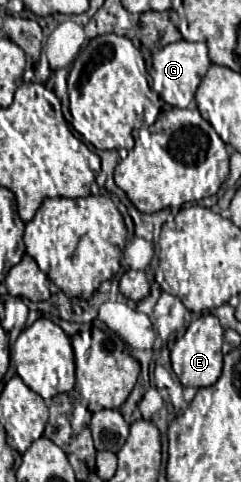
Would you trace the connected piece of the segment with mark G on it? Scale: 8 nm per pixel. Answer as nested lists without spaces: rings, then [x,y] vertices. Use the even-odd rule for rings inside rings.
[[[183,39],[177,43],[171,43],[153,55],[152,68],[149,72],[151,80],[154,81],[153,89],[165,103],[173,107],[187,107],[193,101],[195,91],[201,79],[205,77],[209,65],[211,61],[207,57],[205,43],[189,43]]]

